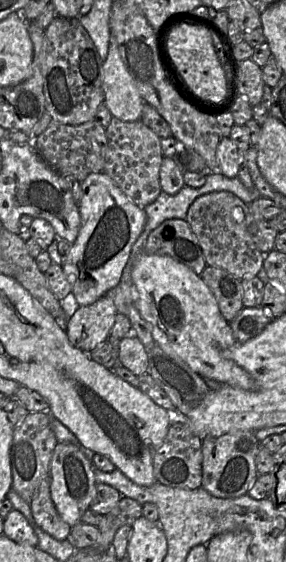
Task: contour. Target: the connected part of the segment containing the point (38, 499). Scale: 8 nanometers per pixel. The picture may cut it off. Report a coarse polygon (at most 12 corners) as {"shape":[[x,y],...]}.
{"shape":[[50,478],[41,482],[29,506],[35,522],[60,541],[72,527],[51,499]]}

